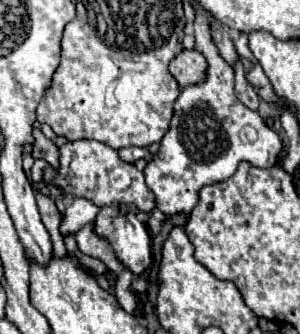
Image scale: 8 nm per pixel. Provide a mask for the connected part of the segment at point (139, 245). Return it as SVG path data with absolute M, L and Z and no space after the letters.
M118 205L102 207L96 215L94 231L110 243L116 259L134 275L142 275L150 267L150 233L136 213L122 213Z

